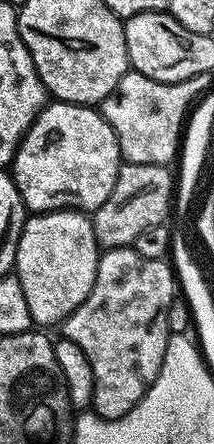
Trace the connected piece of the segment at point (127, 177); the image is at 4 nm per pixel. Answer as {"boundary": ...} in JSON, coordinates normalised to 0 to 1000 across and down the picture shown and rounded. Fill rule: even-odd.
{"boundary":[[[561,369],[547,412],[528,412],[509,448],[491,448],[491,457],[472,457],[472,466],[453,466],[425,489],[425,509],[467,554],[486,563],[626,554],[659,520],[734,511],[785,495],[780,486],[808,480],[818,432],[822,401],[785,374]]]}

